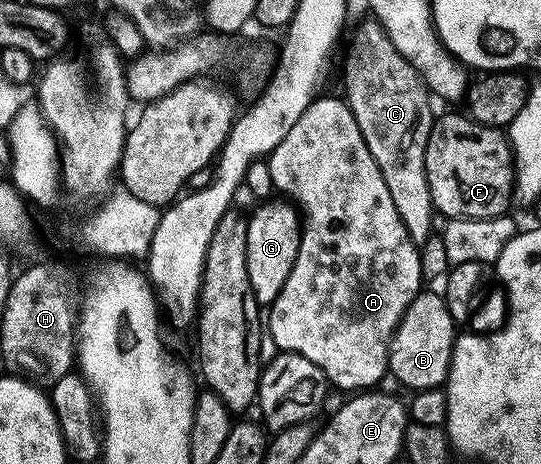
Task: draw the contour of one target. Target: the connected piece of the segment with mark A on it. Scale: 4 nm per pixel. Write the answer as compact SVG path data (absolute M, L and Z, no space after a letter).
M315 97L310 107L292 124L292 132L280 140L277 148L270 153L268 161L270 163L270 176L275 191L284 190L292 194L297 200L297 205L304 211L304 225L302 228L302 243L296 256L296 264L276 300L268 307L268 329L274 337L277 349L282 352L299 354L312 364L316 364L326 373L327 379L334 382L342 390L354 390L350 392L362 392L367 388L374 388L382 377L388 374L388 359L390 356L390 337L394 335L394 330L398 322L402 319L408 304L420 293L424 286L424 279L421 270L421 260L419 258L419 247L410 239L405 225L401 222L400 214L396 210L396 205L392 202L388 187L384 182L384 176L372 160L372 152L368 152L368 144L364 144L364 136L354 119L354 113L350 111L349 105L341 97L322 98Z

